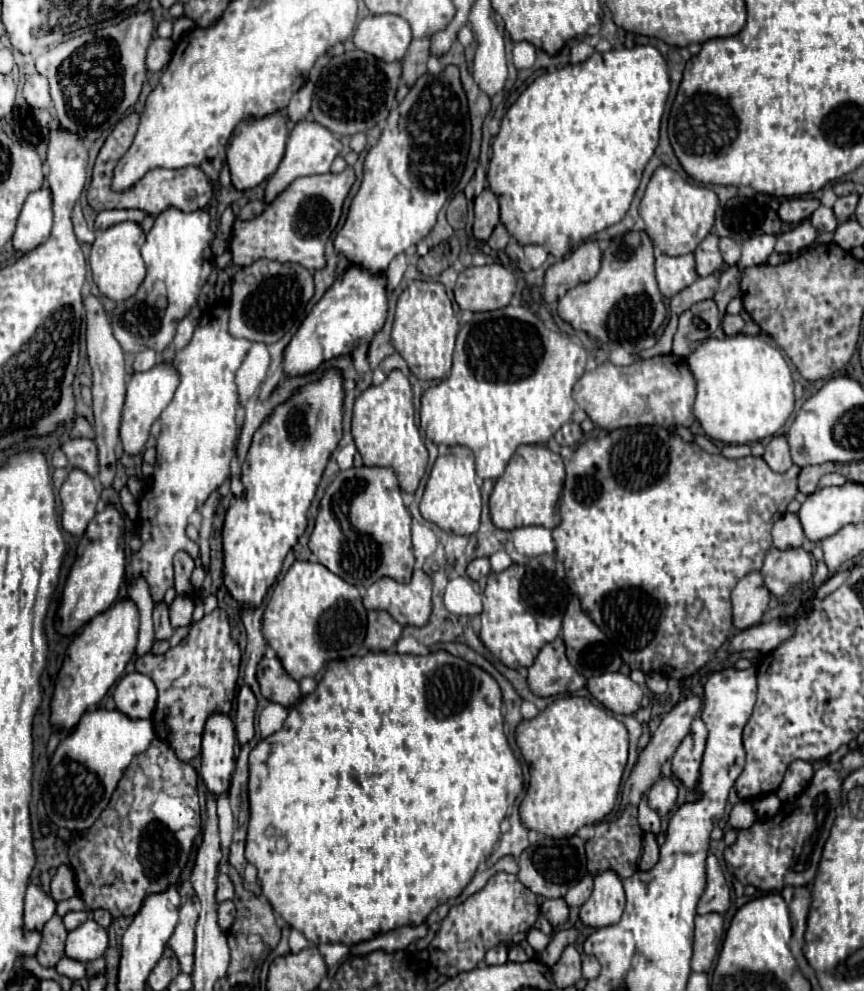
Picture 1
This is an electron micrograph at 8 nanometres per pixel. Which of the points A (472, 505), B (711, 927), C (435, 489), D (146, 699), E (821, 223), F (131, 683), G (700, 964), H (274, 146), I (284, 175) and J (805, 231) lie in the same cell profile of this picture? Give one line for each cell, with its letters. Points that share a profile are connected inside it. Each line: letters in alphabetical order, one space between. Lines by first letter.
A C
B G
D F
E
H
I
J

